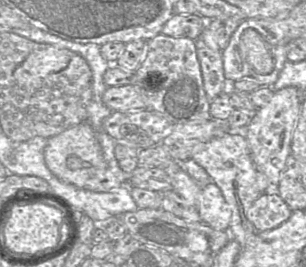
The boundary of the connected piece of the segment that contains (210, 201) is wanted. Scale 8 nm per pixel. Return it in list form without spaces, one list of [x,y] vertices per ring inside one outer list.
[[[214,183],[202,185],[197,211],[202,221],[216,230],[227,231],[231,221],[231,209],[221,190]]]

